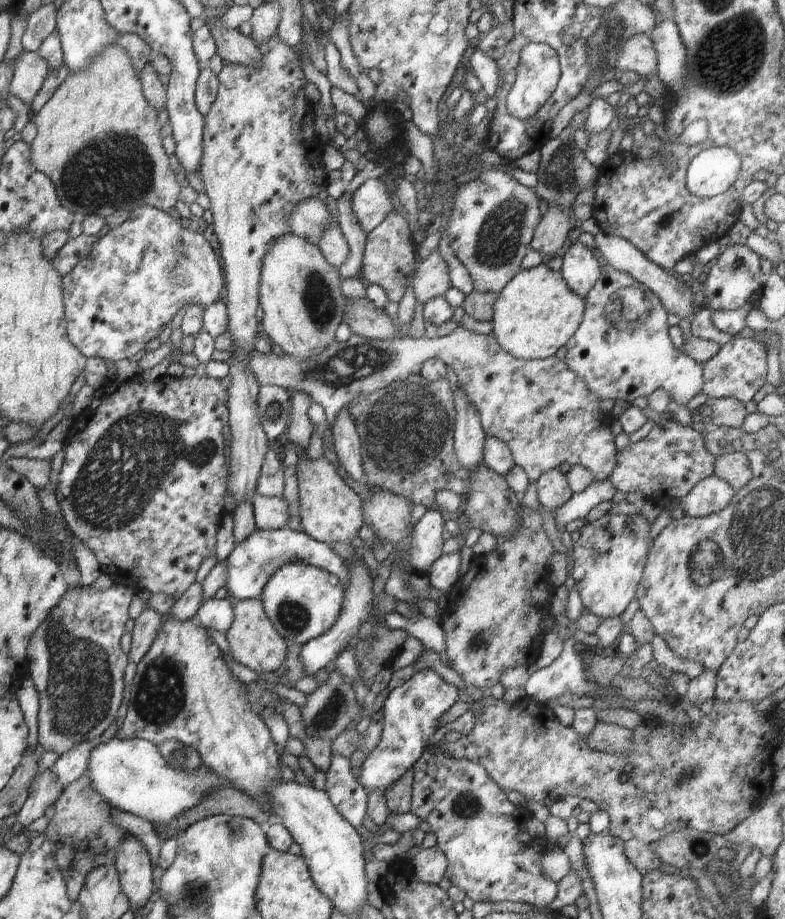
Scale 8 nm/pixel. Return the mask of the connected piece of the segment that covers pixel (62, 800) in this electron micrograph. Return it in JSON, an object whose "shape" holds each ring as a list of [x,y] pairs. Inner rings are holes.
{"shape":[[[86,773],[66,786],[53,805],[54,816],[49,820],[44,833],[51,840],[56,864],[68,884],[69,897],[74,900],[81,890],[83,880],[92,869],[115,864],[120,843],[130,834],[111,824],[112,806],[92,786]]]}

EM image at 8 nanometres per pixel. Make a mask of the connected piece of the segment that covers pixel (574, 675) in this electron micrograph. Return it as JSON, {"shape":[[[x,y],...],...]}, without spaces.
{"shape":[[[573,637],[568,638],[564,641],[562,654],[552,664],[532,673],[523,686],[529,698],[546,703],[565,693],[572,693],[573,698],[585,694],[619,696],[610,686],[602,687],[586,680],[583,659],[575,652],[577,645]]]}

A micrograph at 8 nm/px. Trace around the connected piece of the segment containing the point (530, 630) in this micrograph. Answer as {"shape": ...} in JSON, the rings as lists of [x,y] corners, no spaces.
{"shape":[[[520,504],[519,529],[515,530],[512,538],[496,537],[496,548],[483,556],[475,556],[466,574],[458,580],[440,621],[445,634],[449,664],[467,685],[489,692],[490,688],[499,682],[505,670],[537,661],[543,638],[548,632],[546,628],[541,627],[547,610],[544,606],[540,606],[540,610],[536,608],[532,592],[538,584],[538,576],[546,576],[546,568],[549,568],[546,582],[553,585],[550,580],[550,559],[554,553],[552,541],[548,539],[544,529],[542,515],[536,508],[531,509]]]}

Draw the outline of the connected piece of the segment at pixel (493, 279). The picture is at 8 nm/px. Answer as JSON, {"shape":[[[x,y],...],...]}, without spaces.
{"shape":[[[484,168],[479,177],[458,184],[447,233],[456,258],[470,273],[476,290],[499,293],[521,271],[521,262],[540,222],[541,198],[501,168]]]}

